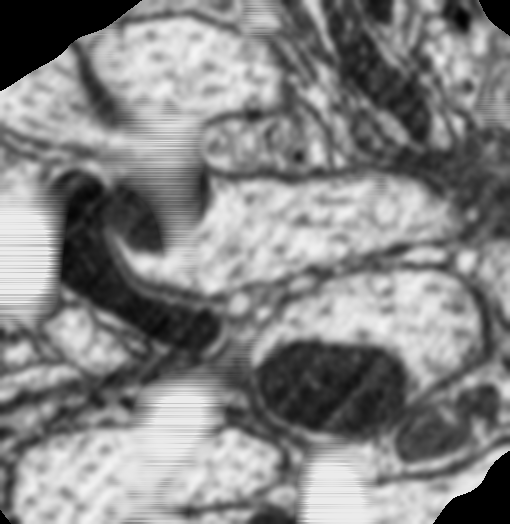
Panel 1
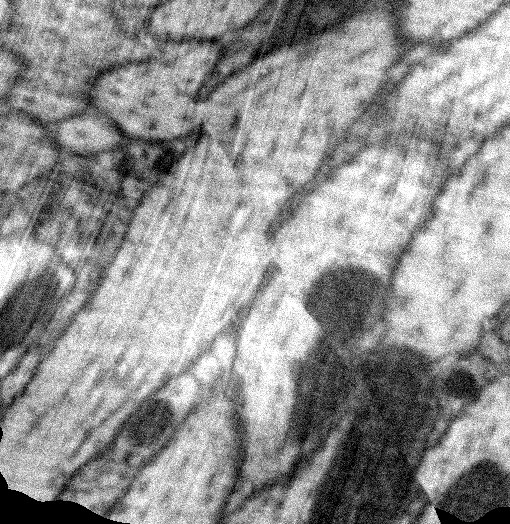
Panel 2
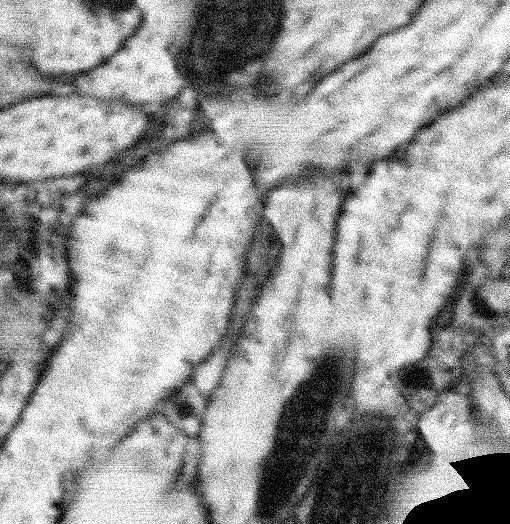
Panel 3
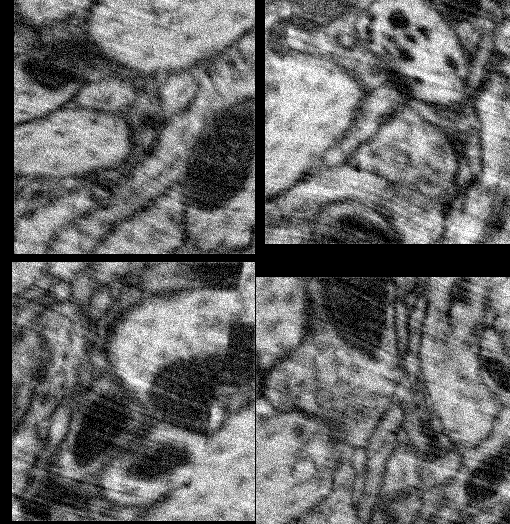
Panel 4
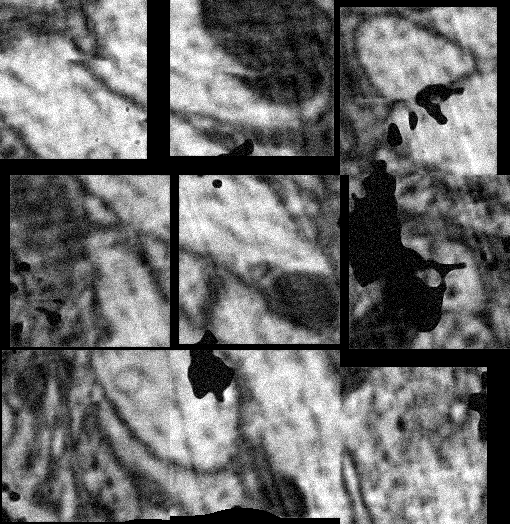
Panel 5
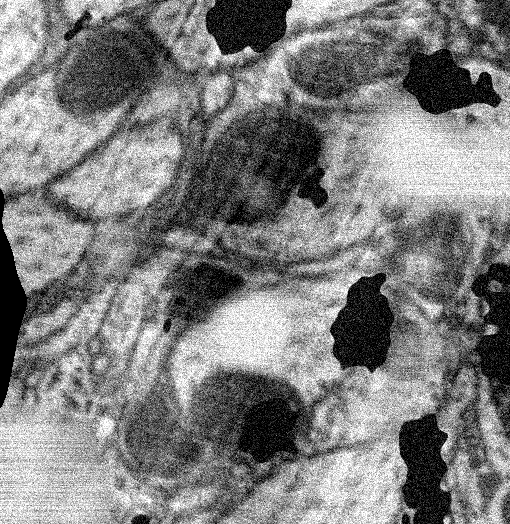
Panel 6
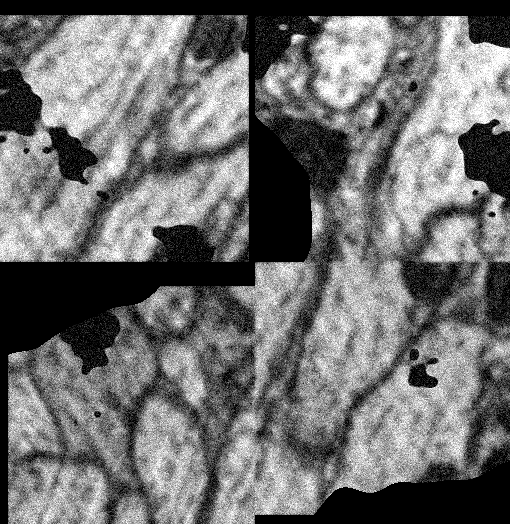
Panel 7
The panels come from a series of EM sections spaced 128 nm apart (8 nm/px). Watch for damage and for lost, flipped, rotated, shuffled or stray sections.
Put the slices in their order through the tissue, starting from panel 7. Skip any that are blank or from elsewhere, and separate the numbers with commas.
7, 2, 3, 5, 1, 6, 4

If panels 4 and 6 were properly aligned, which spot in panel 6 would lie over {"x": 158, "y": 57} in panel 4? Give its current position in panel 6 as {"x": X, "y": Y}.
{"x": 190, "y": 69}

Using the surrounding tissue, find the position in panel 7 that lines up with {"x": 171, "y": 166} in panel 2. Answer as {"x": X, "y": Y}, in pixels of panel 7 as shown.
{"x": 232, "y": 413}

